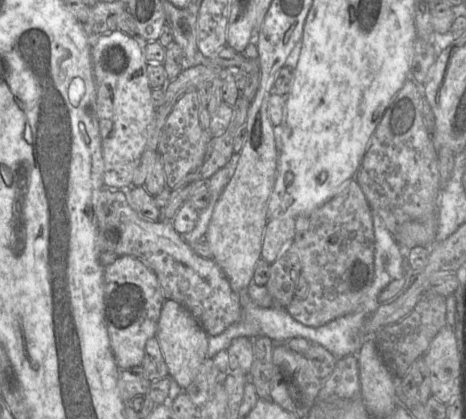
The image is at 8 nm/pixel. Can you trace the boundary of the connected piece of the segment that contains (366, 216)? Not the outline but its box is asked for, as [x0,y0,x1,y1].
[286,179,374,327]

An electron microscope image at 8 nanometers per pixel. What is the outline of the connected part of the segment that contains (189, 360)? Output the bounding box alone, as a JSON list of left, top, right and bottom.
[156,299,209,390]

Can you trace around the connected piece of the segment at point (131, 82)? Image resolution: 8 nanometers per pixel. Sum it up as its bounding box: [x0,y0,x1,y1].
[90,29,154,189]

